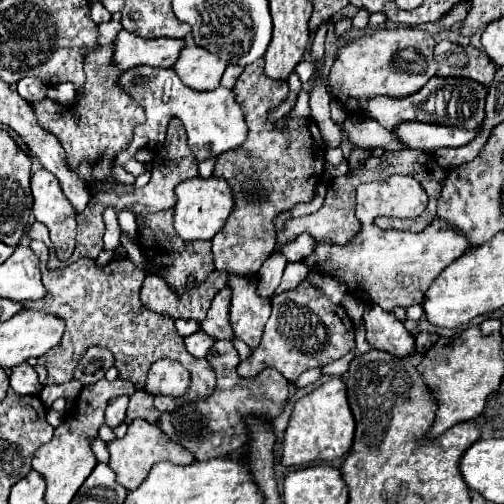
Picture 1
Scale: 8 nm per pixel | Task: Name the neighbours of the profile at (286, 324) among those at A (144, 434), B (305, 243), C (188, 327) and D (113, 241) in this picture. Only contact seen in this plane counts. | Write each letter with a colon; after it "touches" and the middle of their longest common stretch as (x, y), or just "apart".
A: apart
B: apart
C: apart
D: apart

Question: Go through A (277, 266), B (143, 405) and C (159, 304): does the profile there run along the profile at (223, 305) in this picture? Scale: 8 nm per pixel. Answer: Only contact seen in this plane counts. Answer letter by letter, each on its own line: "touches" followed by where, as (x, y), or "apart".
A: apart
B: touches (223, 339)
C: touches (211, 302)

